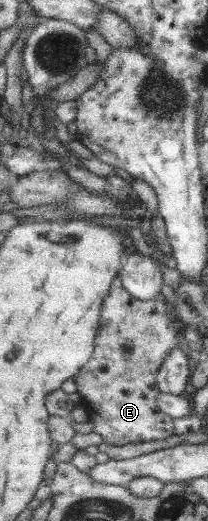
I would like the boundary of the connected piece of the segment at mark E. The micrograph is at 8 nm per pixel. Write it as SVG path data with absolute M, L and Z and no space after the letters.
M120 274L114 278L109 294L101 307L101 326L96 337L96 349L89 362L73 377L77 392L86 400L85 406L95 423L94 431L114 448L129 442L163 440L176 434L176 419L157 406L160 396L158 374L170 352L179 345L177 321L163 298L141 300L135 298L122 282Z

